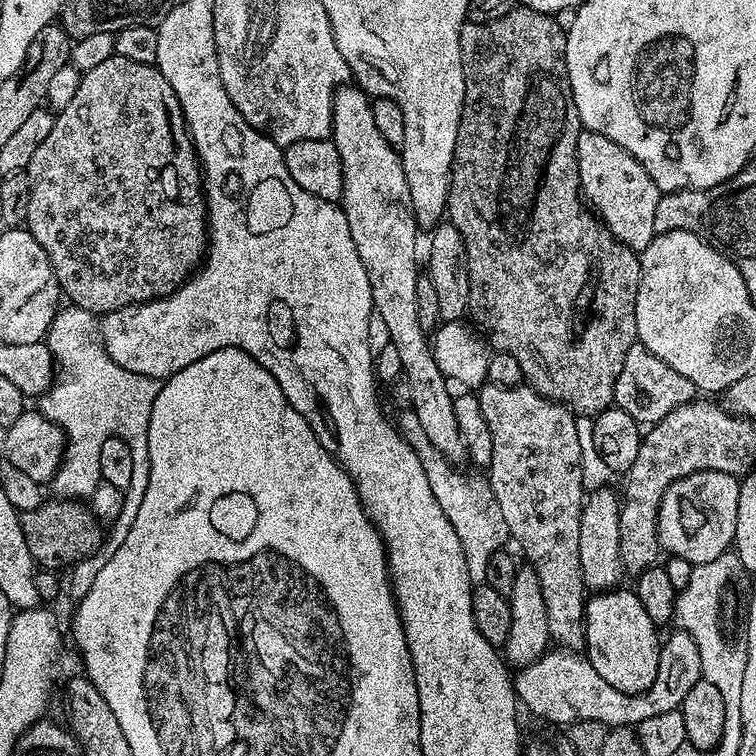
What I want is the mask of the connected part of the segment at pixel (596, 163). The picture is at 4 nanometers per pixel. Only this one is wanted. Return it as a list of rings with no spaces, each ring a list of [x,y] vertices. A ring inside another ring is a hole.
[[[581,131],[576,146],[578,158],[578,178],[580,179],[580,195],[587,207],[598,217],[615,240],[621,240],[626,247],[640,254],[658,234],[654,230],[654,210],[662,195],[658,185],[646,174],[646,170],[618,142],[606,138],[597,132]]]

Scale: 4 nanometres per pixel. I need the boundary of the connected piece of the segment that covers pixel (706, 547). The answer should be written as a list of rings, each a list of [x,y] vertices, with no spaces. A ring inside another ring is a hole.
[[[695,472],[675,480],[662,494],[658,510],[658,538],[668,556],[686,558],[694,566],[714,562],[733,547],[740,480],[725,472]]]

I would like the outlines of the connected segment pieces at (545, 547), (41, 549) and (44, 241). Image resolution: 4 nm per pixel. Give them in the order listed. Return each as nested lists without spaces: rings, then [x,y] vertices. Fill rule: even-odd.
[[[485,383],[479,389],[480,405],[482,406],[482,418],[486,418],[486,426],[490,426],[492,437],[494,438],[494,454],[492,463],[487,465],[486,479],[496,496],[497,505],[502,510],[502,515],[506,518],[511,539],[520,543],[522,551],[528,555],[527,563],[538,574],[538,582],[542,586],[542,598],[546,602],[546,618],[548,619],[548,635],[557,645],[563,646],[568,650],[576,650],[585,643],[584,629],[584,605],[586,603],[586,587],[584,585],[582,574],[582,562],[580,561],[580,547],[578,546],[578,530],[580,529],[580,519],[586,499],[586,487],[584,488],[584,456],[580,453],[580,432],[576,429],[578,423],[574,413],[566,407],[565,404],[558,403],[557,400],[547,400],[542,394],[538,394],[530,386],[521,386],[519,388],[506,388],[504,386],[494,386]]]
[[[48,498],[43,504],[38,505],[34,510],[20,513],[22,522],[22,535],[26,538],[26,546],[30,546],[30,554],[37,565],[44,570],[67,569],[87,558],[99,546],[102,541],[102,528],[98,520],[92,514],[87,503],[80,500],[65,500],[63,498]]]
[[[113,54],[106,58],[106,62],[98,62],[94,70],[83,73],[74,98],[70,99],[68,106],[55,113],[50,134],[46,134],[46,138],[42,138],[42,146],[34,150],[34,158],[30,158],[26,171],[30,182],[30,210],[26,227],[38,242],[38,246],[46,250],[46,258],[50,258],[50,266],[63,295],[67,299],[69,296],[72,299],[69,301],[75,307],[93,314],[103,314],[118,310],[122,306],[145,304],[147,300],[169,296],[197,271],[198,265],[206,255],[210,229],[206,219],[206,197],[202,191],[202,169],[196,147],[193,146],[192,138],[188,134],[188,125],[184,123],[184,112],[180,109],[176,92],[167,78],[161,74],[160,69],[153,65],[130,62],[130,58]]]

